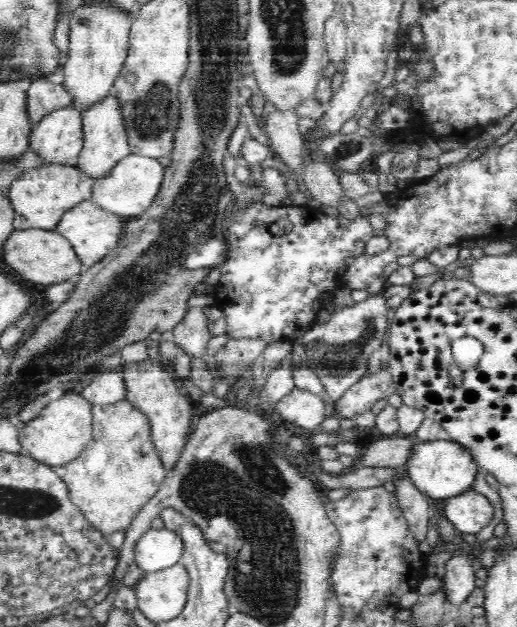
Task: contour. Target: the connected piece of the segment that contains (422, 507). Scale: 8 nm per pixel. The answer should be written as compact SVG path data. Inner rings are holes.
M407 480L396 482L395 498L400 511L408 524L408 531L412 533L414 541L420 545L426 541L428 524L433 518L430 500L425 494L417 490L415 485Z

